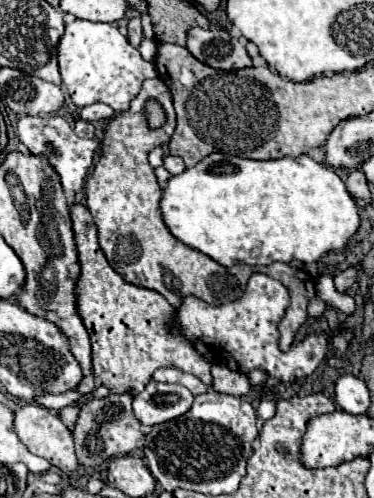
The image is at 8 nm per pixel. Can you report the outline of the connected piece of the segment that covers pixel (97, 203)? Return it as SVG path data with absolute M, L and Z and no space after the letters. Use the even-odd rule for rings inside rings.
M160 78L146 80L140 94L132 100L130 110L110 120L104 132L100 160L86 182L86 204L98 228L100 248L104 250L114 270L122 274L126 282L160 292L172 304L172 308L180 306L182 296L198 296L212 306L232 302L244 294L246 282L254 272L268 274L280 280L290 292L290 306L280 322L280 336L282 336L280 340L292 342L298 328L306 322L308 302L316 294L310 274L290 268L284 262L274 262L268 266L234 264L232 270L222 268L222 264L210 260L210 256L198 252L196 248L186 248L186 244L170 236L170 230L162 220L162 212L158 212L162 188L156 176L150 174L152 168L148 164L148 152L160 144L166 144L174 132L174 126L176 126L176 114L172 108L172 96L168 86ZM150 98L158 100L166 112L166 122L158 128L152 128L148 124L144 112L144 106Z

